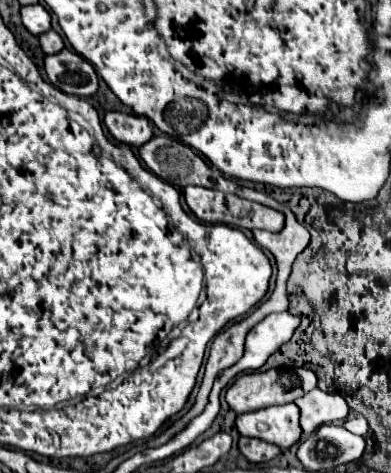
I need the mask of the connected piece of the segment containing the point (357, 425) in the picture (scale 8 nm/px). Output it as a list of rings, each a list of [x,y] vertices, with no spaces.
[[[356,415],[356,417],[348,419],[348,421],[344,423],[344,427],[346,427],[348,431],[356,433],[356,435],[368,435],[368,431],[370,431],[368,421],[366,421],[366,417],[364,417],[364,415]]]

